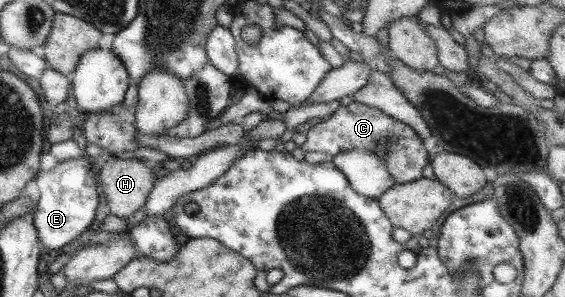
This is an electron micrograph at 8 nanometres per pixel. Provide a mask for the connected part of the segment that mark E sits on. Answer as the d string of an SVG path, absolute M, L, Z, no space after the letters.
M88 157L68 159L51 170L40 172L35 179L40 191L38 207L34 213L34 228L42 247L57 250L74 241L92 225L99 205L98 183Z

